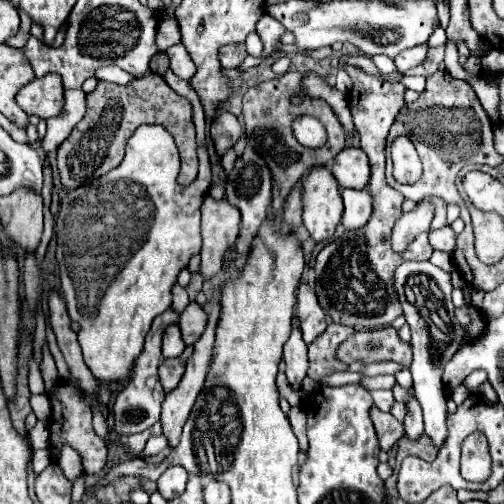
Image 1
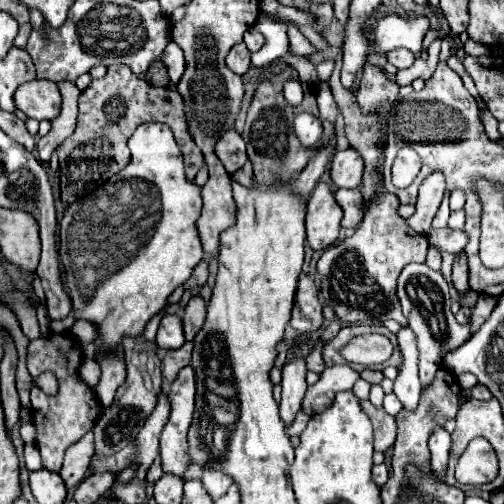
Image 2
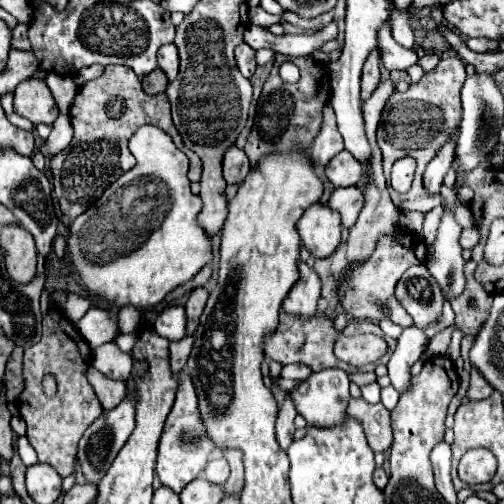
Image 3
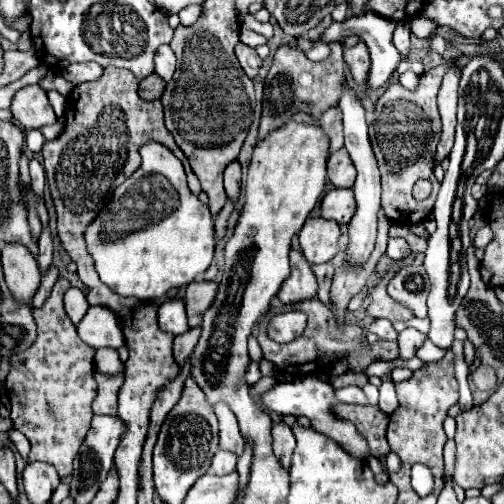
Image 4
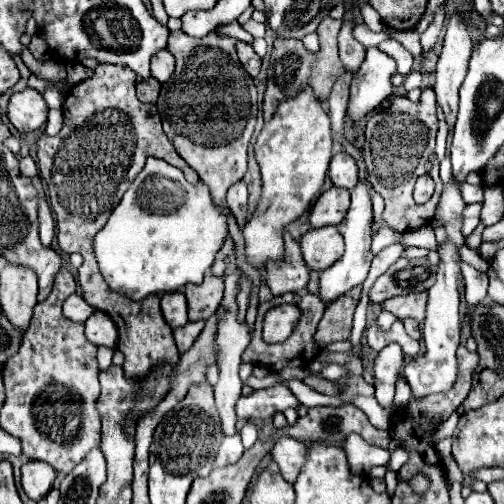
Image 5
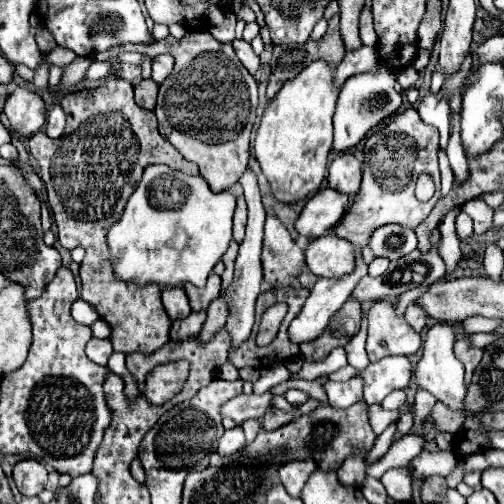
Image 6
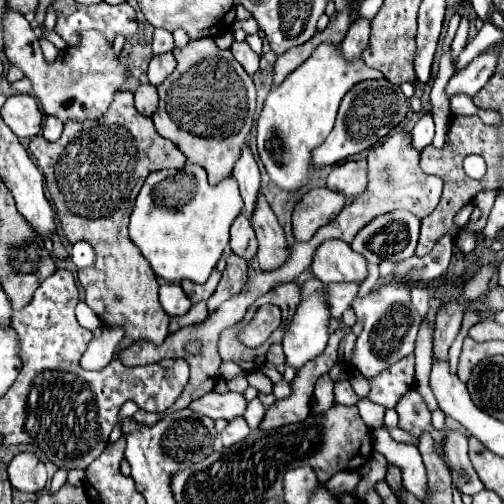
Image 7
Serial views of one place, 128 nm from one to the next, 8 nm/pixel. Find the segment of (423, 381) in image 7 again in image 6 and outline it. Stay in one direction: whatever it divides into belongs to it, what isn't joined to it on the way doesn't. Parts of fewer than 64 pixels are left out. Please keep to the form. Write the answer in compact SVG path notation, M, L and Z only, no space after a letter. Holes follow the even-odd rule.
M418 388L418 392L416 392L416 414L414 414L414 428L412 430L422 438L424 438L422 426L426 422L426 416L432 412L434 404L436 404L436 398L430 392Z

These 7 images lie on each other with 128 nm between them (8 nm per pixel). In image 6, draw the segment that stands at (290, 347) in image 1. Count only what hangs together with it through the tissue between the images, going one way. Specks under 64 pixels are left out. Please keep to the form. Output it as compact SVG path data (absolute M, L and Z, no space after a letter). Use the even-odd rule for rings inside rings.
M302 460L302 462L288 462L284 466L280 466L280 482L284 484L286 492L290 496L300 496L306 480L310 478L310 474L316 470L318 466L314 464L314 460Z

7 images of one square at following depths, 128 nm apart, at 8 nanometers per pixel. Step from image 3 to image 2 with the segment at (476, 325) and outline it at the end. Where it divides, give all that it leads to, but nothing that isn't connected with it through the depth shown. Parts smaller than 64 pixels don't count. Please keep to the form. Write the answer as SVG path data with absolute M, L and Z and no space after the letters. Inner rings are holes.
M458 254L454 260L454 270L452 270L452 282L458 294L466 294L470 290L468 286L468 258L466 254Z

